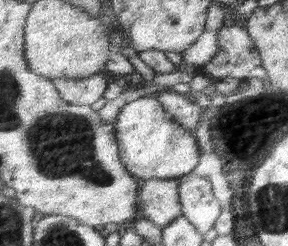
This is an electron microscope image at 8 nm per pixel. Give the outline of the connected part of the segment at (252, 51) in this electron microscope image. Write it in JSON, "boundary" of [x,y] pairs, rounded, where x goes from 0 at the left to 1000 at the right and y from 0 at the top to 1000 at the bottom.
{"boundary":[[[837,89],[764,122],[760,215],[688,293],[726,297],[750,325],[813,313],[847,337],[865,321],[920,321],[931,280],[889,159]]]}

